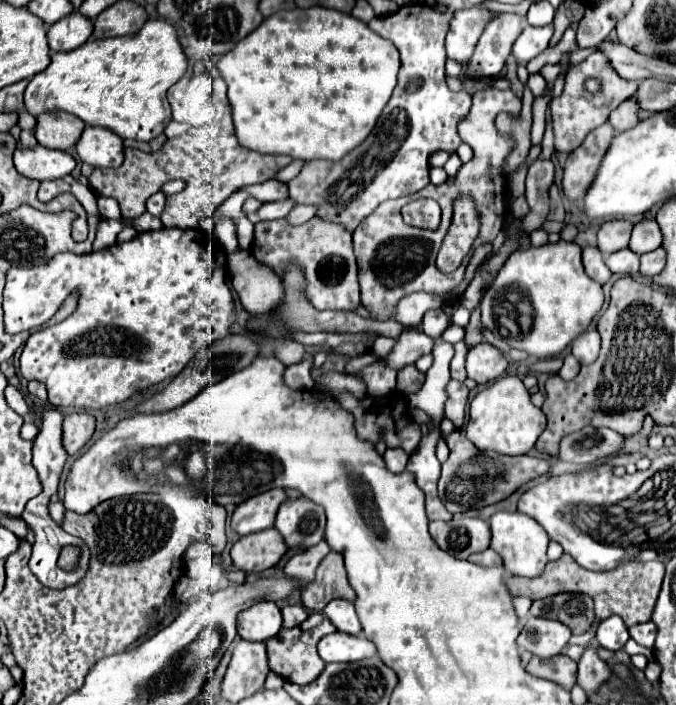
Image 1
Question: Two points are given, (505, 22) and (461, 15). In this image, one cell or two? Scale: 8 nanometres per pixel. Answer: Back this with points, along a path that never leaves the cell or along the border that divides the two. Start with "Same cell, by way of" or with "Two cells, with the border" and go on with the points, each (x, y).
Two cells, with the border (464, 65), (470, 61), (478, 39), (490, 24), (490, 21), (493, 21), (496, 14)

